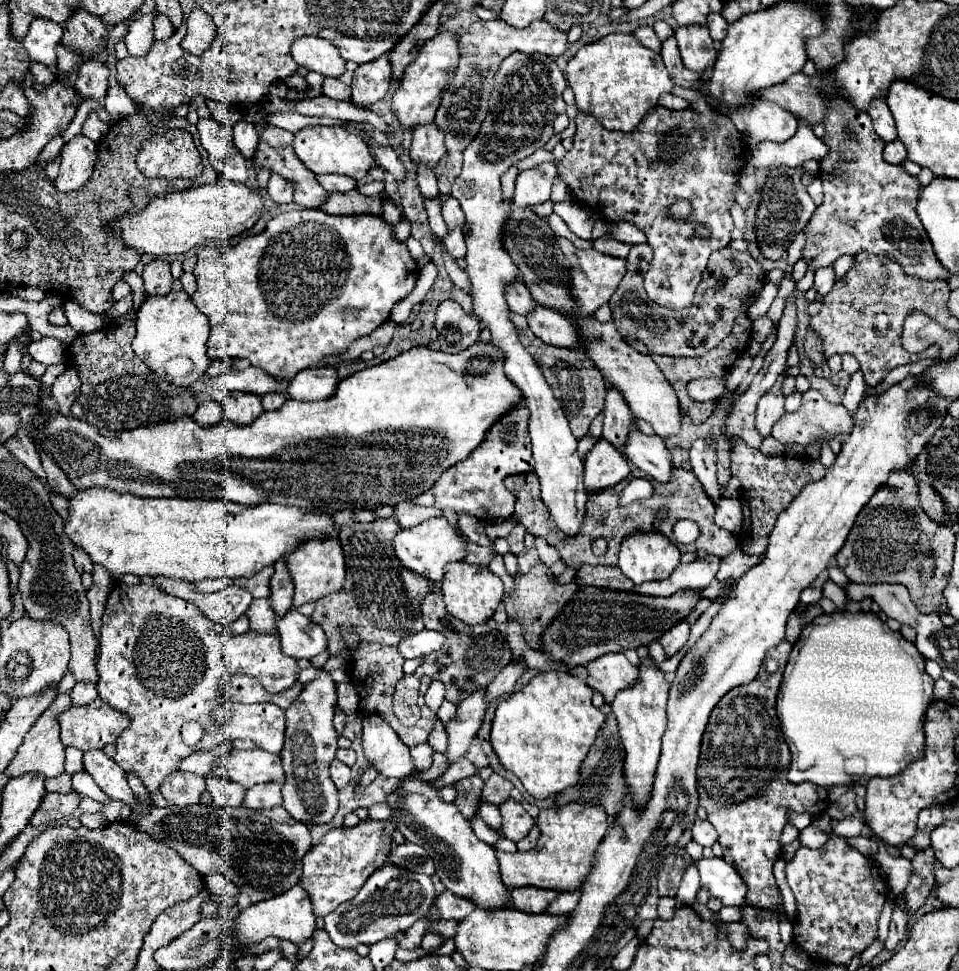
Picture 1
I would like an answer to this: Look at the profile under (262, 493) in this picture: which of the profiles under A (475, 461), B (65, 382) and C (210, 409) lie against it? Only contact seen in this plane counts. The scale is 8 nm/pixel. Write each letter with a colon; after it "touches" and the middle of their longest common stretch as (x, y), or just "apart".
A: touches (476, 446)
B: touches (60, 411)
C: touches (205, 425)

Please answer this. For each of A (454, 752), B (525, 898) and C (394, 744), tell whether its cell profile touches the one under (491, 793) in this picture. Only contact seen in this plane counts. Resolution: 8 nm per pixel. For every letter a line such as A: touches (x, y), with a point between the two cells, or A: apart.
A: apart
B: apart
C: apart

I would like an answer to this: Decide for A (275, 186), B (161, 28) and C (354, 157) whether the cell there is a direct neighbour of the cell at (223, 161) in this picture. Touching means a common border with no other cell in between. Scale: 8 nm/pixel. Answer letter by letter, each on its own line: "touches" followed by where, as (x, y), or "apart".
A: apart
B: apart
C: apart

